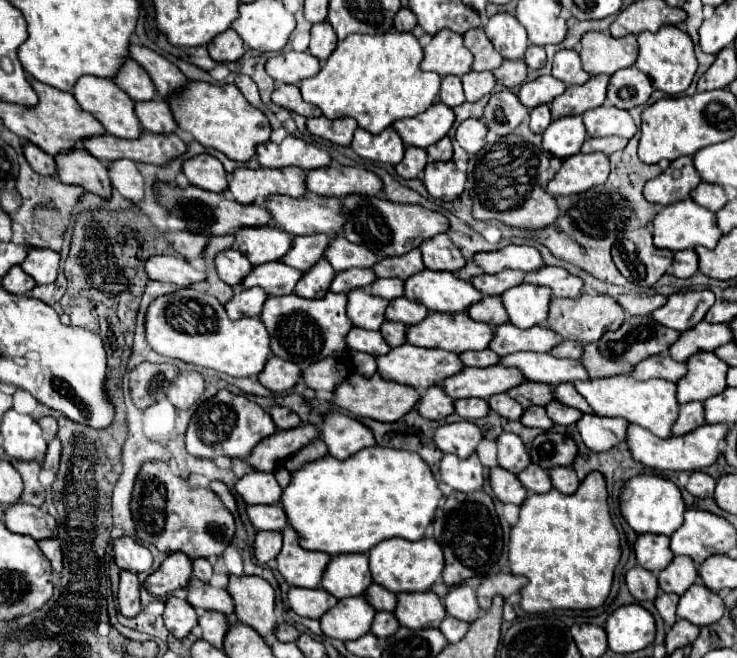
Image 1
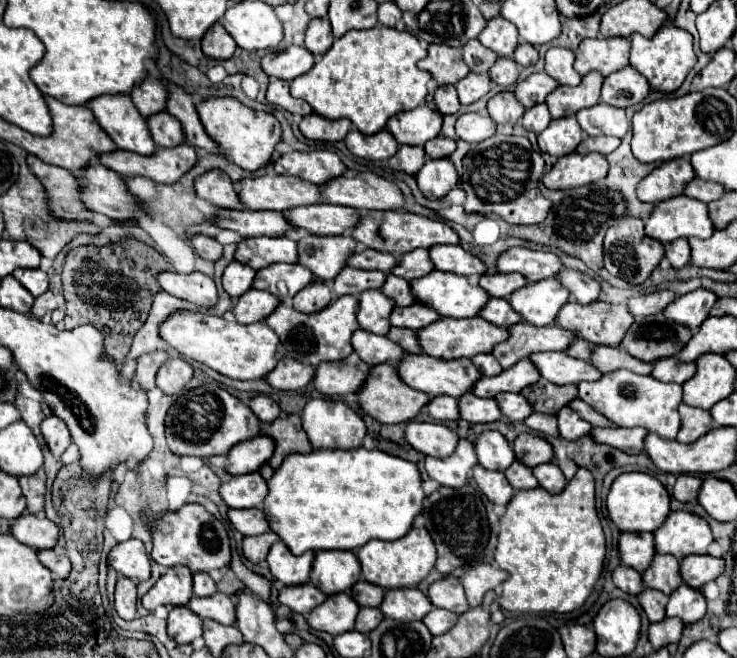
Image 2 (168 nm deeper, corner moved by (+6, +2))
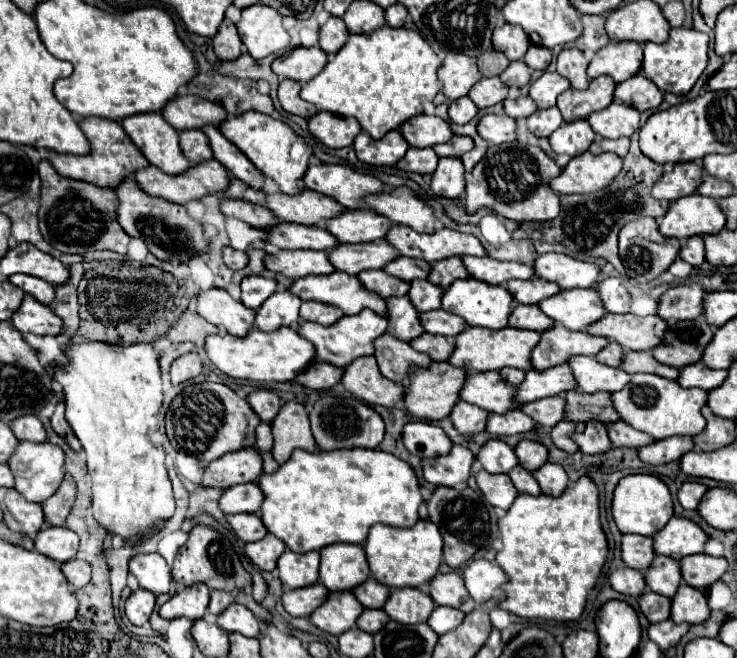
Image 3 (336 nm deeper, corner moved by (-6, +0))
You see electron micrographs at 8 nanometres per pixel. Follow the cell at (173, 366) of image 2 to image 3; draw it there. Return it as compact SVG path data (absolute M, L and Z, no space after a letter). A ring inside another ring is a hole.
M190 352L190 354L176 358L170 366L172 384L182 384L186 380L192 380L192 378L200 376L200 372L202 372L202 362L196 352Z

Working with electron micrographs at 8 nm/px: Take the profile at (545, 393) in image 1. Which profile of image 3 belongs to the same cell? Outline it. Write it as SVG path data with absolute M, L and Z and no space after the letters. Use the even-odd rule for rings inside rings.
M570 390L562 396L566 400L564 420L570 420L570 422L598 420L602 424L610 424L610 422L616 422L620 418L616 414L616 410L612 408L608 392L584 394L584 392L578 392L578 390Z

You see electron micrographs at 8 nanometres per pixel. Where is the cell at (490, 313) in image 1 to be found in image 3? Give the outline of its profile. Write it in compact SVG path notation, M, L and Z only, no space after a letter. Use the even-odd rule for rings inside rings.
M516 306L508 318L508 326L514 328L526 328L526 330L538 330L544 332L544 328L552 328L552 320L538 308L538 306Z

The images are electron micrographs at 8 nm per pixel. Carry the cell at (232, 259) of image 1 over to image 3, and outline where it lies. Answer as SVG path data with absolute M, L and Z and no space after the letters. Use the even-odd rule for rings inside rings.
M250 274L242 280L242 304L256 310L270 294L276 292L276 280L262 274Z

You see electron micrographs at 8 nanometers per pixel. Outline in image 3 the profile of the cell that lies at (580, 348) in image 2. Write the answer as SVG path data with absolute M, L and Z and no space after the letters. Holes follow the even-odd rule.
M610 342L608 348L600 354L596 354L596 360L602 362L602 364L608 364L608 366L620 366L620 360L622 360L622 348L616 344L616 342Z

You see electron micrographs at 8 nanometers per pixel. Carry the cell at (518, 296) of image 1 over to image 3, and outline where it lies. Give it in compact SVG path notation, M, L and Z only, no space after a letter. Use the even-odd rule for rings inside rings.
M592 288L560 290L560 296L550 296L548 300L542 300L538 308L556 324L562 324L568 330L584 330L588 324L606 314L602 300Z

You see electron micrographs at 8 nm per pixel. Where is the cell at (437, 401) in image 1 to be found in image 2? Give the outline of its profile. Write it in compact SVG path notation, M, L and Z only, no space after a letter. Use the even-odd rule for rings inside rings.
M436 396L432 398L432 402L428 404L428 412L434 420L446 422L446 420L458 420L460 418L460 408L458 408L458 400L448 398L448 396Z

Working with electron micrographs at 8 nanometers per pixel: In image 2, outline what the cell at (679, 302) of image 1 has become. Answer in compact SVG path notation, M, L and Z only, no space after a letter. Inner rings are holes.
M698 288L690 294L676 298L664 310L664 314L666 314L666 318L672 318L672 320L692 328L692 332L696 332L700 328L700 324L710 316L710 310L712 310L716 300L718 300L716 294L712 294L710 290Z

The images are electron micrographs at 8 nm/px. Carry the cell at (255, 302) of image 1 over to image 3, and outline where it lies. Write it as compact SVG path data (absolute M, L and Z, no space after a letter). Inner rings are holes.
M274 292L258 310L256 310L256 320L254 320L254 326L258 328L258 330L262 330L262 332L272 332L272 330L276 330L276 328L280 328L280 326L290 326L290 324L294 324L300 316L298 316L298 310L300 310L300 304L302 304L302 300L298 298L298 296L294 296L292 292Z

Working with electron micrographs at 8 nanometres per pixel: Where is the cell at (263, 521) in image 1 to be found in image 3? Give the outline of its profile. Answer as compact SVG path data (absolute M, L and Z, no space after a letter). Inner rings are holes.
M232 514L228 516L228 522L238 534L238 538L242 538L244 542L262 540L268 534L264 524L260 524L260 516L256 514Z

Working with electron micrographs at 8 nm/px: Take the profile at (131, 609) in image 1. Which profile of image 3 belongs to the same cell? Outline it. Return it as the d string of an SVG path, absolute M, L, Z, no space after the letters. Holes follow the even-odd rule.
M134 590L128 600L126 600L126 616L132 624L136 626L142 626L148 622L152 610L154 610L154 602L156 602L156 596L148 590Z

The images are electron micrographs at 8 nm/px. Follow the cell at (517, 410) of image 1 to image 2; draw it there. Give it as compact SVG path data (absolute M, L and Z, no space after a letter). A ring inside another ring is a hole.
M498 394L496 402L498 402L502 414L506 418L510 418L510 420L522 422L534 412L532 404L522 394Z

